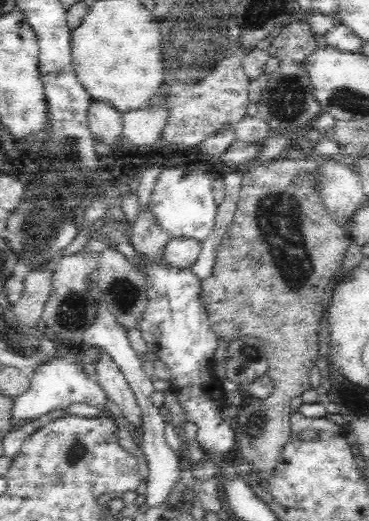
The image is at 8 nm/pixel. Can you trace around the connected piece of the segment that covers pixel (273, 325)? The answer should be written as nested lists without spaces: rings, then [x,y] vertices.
[[[281,158],[242,176],[231,224],[219,245],[211,274],[200,282],[201,297],[217,338],[229,342],[253,336],[261,340],[267,349],[266,374],[273,380],[274,390],[271,396],[258,403],[258,407],[241,407],[234,419],[237,423],[234,433],[238,460],[253,464],[251,476],[257,482],[271,474],[271,468],[277,464],[283,446],[291,437],[291,400],[312,388],[309,377],[320,356],[317,332],[323,312],[327,312],[323,310],[325,290],[335,274],[342,272],[343,256],[350,246],[351,238],[335,223],[335,217],[325,211],[319,195],[315,193],[315,179],[311,173],[315,164],[315,160],[306,158]]]

